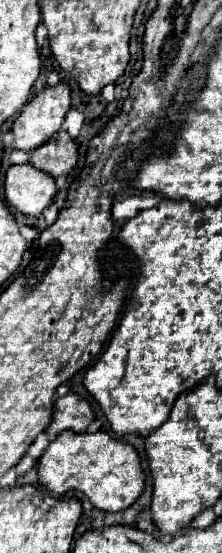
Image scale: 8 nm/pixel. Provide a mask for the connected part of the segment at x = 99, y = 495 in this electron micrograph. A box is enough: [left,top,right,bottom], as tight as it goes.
[37,432,143,512]

